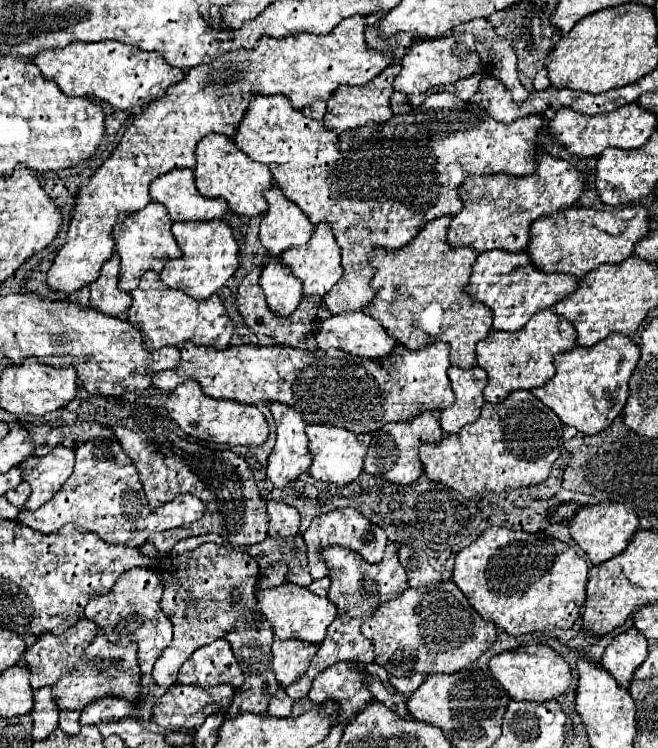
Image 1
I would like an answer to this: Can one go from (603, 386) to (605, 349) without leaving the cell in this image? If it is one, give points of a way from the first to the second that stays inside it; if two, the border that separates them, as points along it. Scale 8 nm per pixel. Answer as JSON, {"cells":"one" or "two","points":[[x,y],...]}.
{"cells":"one","points":[[608,366]]}

